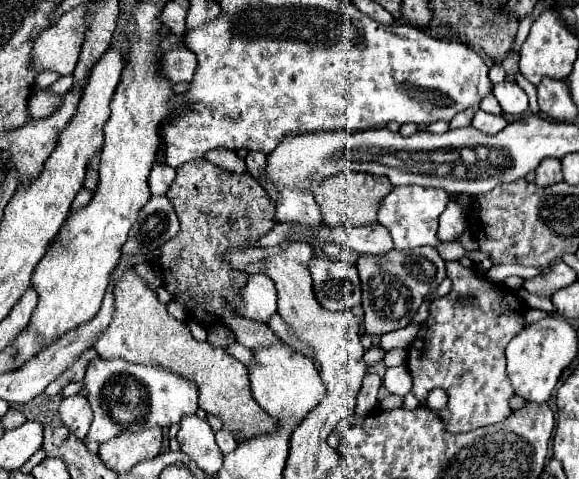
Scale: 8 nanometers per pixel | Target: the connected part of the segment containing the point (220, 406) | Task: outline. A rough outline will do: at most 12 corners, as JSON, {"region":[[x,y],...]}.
{"region":[[134,269],[116,279],[102,359],[160,365],[240,441],[278,429],[248,369],[188,325]]}

